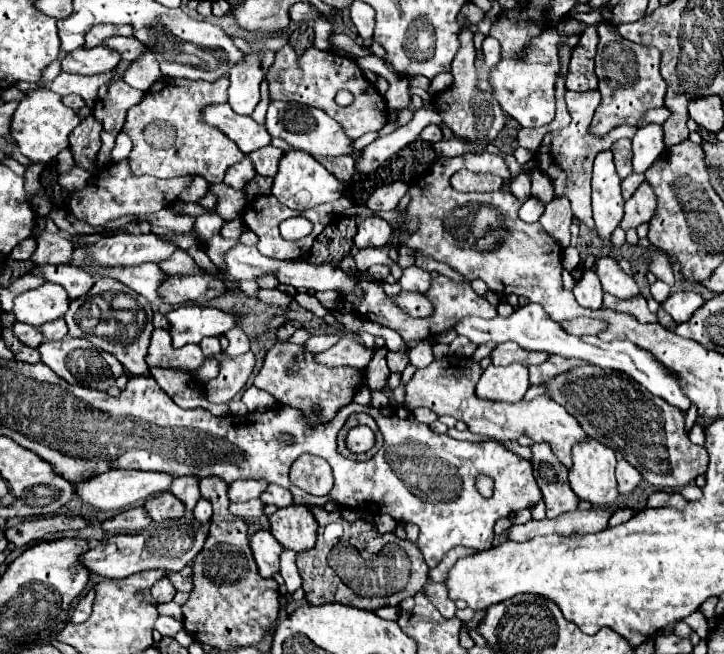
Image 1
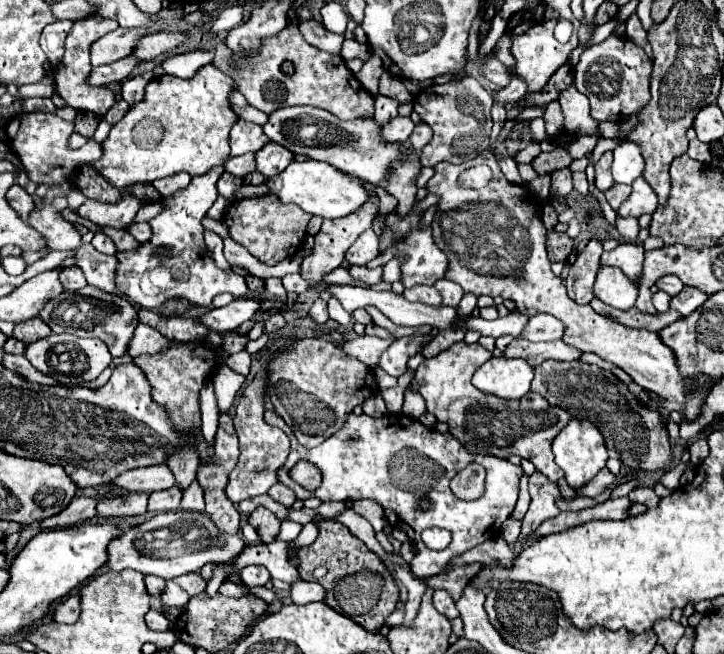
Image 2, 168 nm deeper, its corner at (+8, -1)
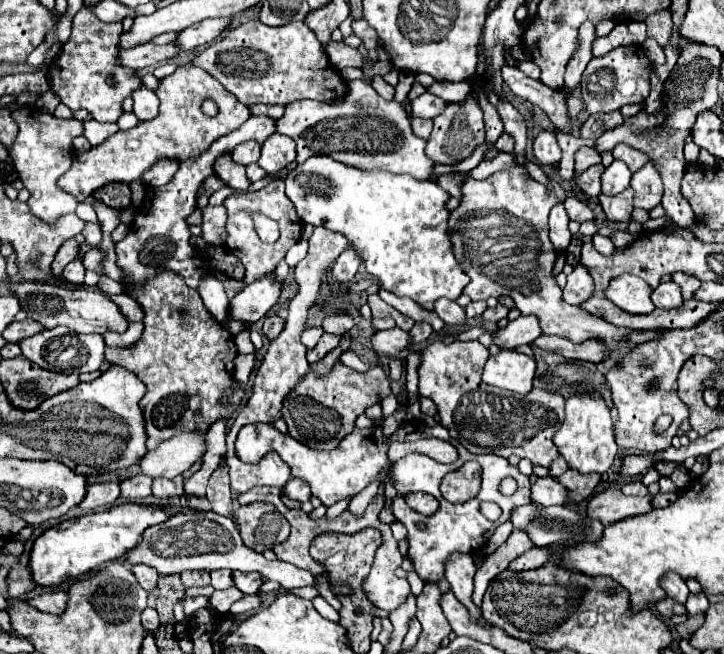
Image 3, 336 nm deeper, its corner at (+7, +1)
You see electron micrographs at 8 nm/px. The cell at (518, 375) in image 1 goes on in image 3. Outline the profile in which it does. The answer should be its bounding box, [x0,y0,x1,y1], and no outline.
[483,351,535,395]

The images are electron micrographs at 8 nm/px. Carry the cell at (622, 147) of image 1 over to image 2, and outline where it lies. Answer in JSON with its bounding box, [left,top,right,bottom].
[596,151,614,191]

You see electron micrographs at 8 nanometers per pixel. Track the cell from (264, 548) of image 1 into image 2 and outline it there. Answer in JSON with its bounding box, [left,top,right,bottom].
[240,565,270,587]

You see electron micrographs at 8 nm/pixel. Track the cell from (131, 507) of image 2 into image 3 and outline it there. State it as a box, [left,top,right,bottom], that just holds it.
[121,473,151,499]

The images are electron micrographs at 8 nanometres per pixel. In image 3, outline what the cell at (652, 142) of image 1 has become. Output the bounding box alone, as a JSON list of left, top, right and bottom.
[601,161,631,195]

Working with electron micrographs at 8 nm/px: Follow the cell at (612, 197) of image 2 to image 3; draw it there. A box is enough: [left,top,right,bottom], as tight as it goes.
[599,189,633,223]

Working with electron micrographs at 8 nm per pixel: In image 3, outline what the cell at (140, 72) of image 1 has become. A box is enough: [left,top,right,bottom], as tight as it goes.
[49,9,159,123]

